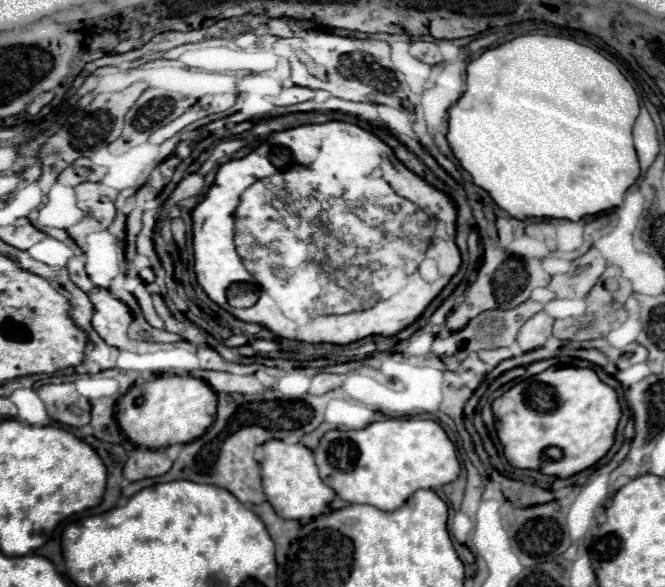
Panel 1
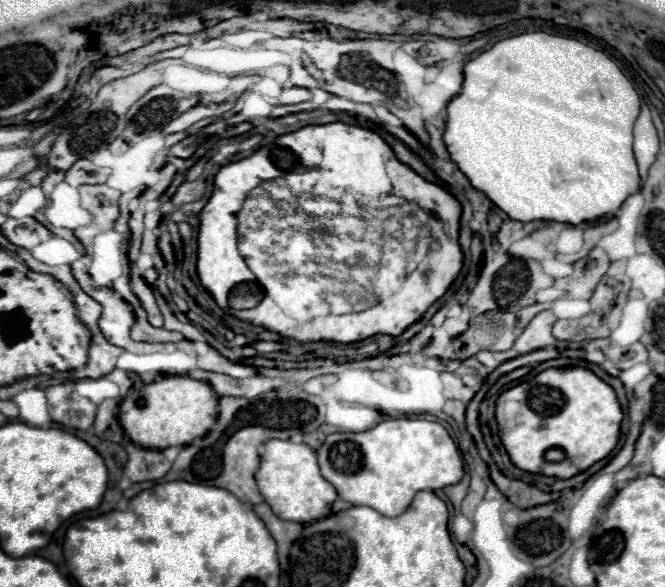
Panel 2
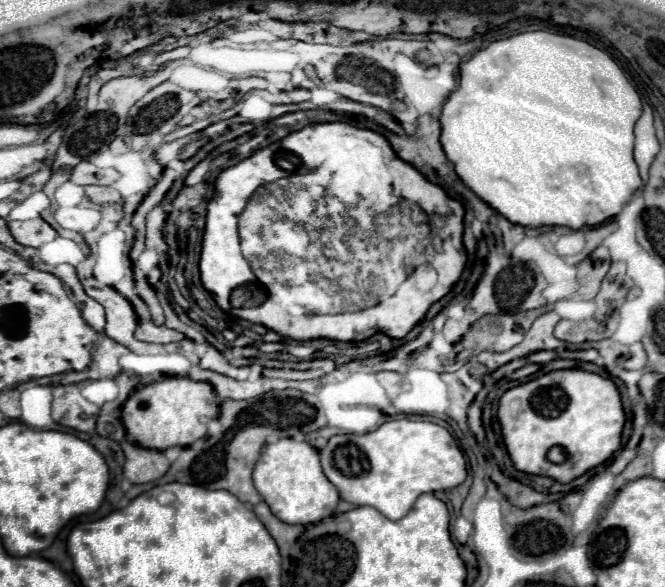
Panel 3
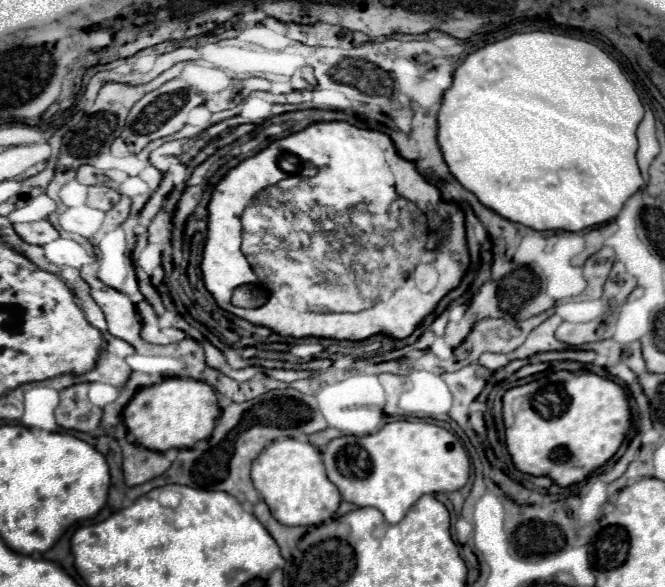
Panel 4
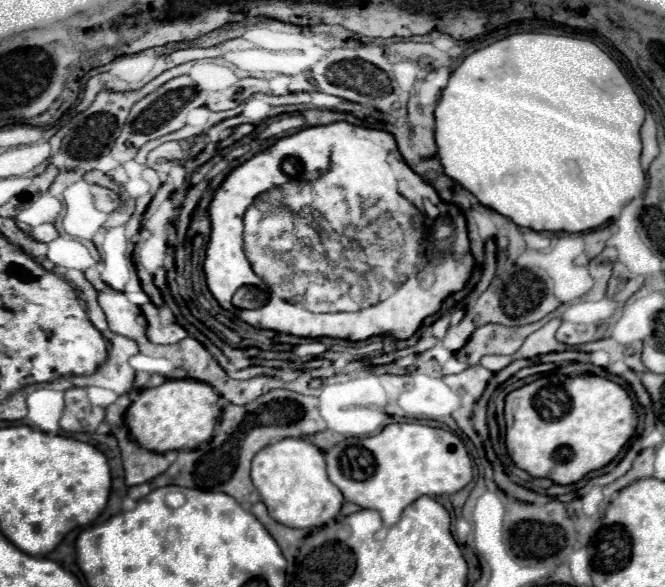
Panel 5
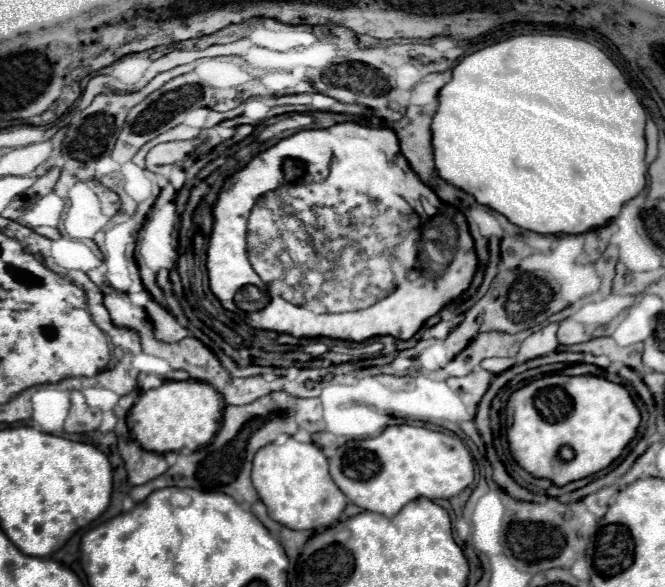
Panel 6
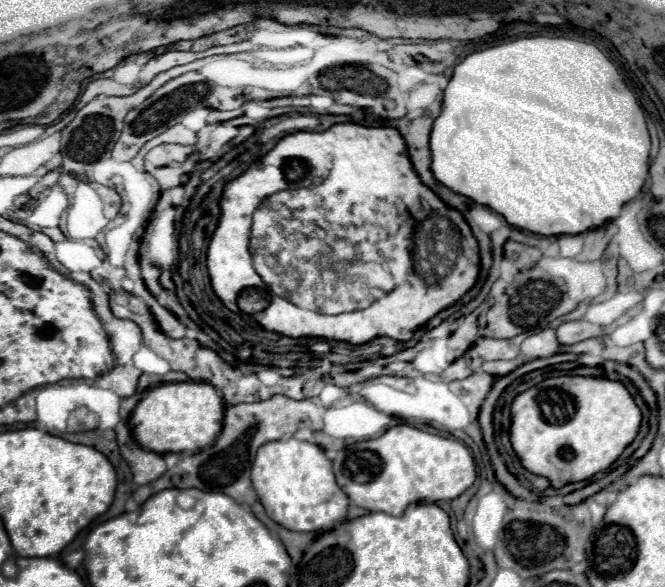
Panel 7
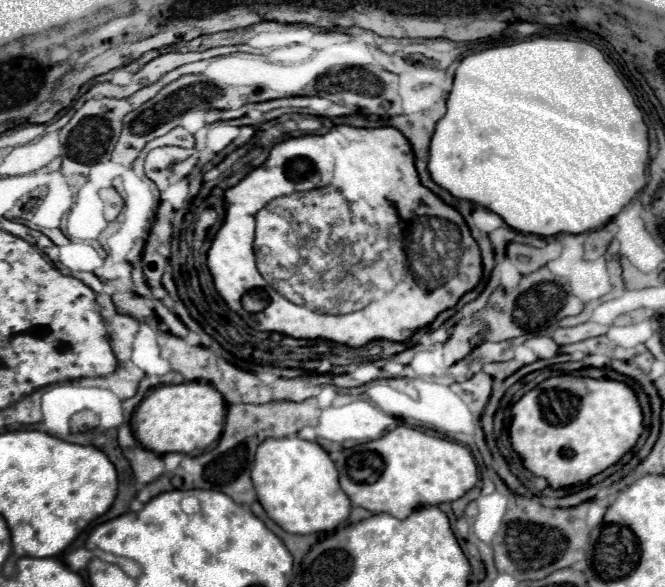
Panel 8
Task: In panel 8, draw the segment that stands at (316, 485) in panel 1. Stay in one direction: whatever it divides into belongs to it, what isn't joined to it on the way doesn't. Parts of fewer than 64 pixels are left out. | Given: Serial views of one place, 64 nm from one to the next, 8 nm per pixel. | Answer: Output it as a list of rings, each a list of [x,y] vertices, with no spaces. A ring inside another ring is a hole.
[[[298,436],[264,440],[256,452],[252,482],[258,494],[258,502],[266,514],[286,532],[334,532],[348,520],[350,500],[338,484],[334,462],[316,442],[308,442]]]

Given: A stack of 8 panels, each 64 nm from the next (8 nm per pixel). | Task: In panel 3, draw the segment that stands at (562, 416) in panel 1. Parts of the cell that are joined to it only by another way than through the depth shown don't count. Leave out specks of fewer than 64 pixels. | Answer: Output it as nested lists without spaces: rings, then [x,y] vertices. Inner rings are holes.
[[[570,368],[542,374],[526,384],[506,390],[500,398],[498,420],[506,450],[516,470],[550,476],[566,484],[606,462],[620,448],[626,416],[618,388],[612,380],[580,368]],[[552,446],[564,450],[566,460],[562,464],[554,464],[546,458]]]

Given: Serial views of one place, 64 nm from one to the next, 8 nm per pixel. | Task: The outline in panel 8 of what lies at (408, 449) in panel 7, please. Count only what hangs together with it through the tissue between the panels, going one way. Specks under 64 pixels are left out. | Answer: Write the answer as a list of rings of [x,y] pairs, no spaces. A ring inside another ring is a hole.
[[[396,426],[394,430],[390,430],[388,434],[384,434],[378,440],[342,450],[336,458],[336,468],[338,468],[340,486],[348,494],[348,498],[352,500],[354,506],[366,508],[372,514],[386,512],[396,518],[404,518],[420,506],[454,502],[460,496],[464,496],[470,488],[474,488],[474,484],[478,482],[478,468],[466,446],[462,446],[454,440],[430,436],[430,434],[410,428],[410,426]]]

